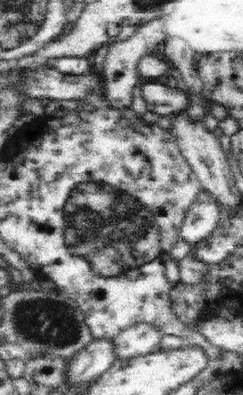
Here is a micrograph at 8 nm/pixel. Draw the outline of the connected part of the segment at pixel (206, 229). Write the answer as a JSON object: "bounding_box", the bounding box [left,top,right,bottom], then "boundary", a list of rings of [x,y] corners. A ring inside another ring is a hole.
{"bounding_box":[178,190,222,246],"boundary":[[[202,190],[184,214],[183,224],[178,230],[178,242],[191,246],[214,234],[219,227],[222,213],[220,204]]]}

